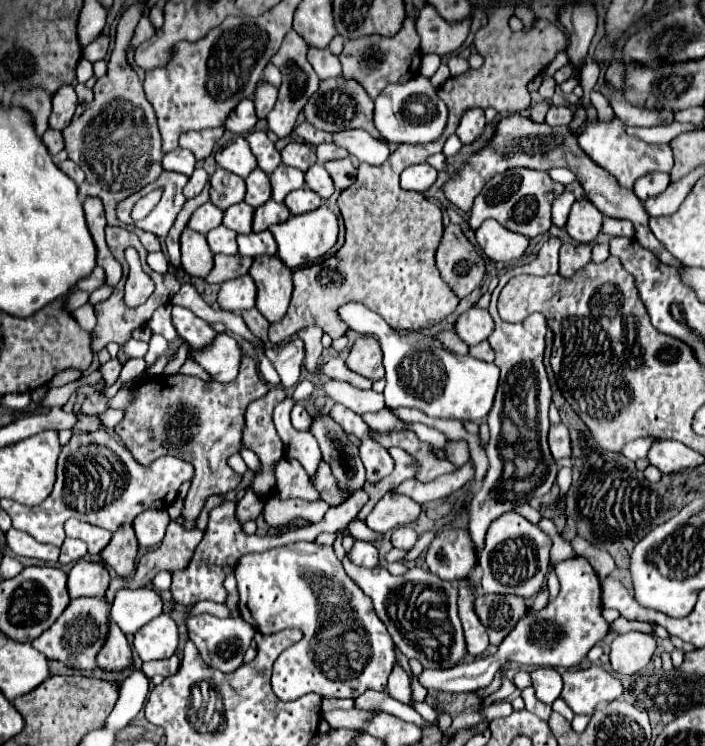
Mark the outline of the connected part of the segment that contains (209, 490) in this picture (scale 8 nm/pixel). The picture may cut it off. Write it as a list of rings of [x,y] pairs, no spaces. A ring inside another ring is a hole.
[[[250,356],[242,360],[242,368],[236,380],[222,384],[222,382],[204,382],[196,376],[156,376],[142,384],[132,400],[130,390],[120,388],[114,398],[110,398],[110,408],[124,408],[124,420],[114,428],[116,434],[124,440],[132,456],[142,464],[148,466],[156,458],[164,456],[166,452],[188,460],[194,466],[192,488],[184,500],[182,516],[186,518],[184,528],[192,530],[194,520],[200,514],[204,500],[212,494],[228,494],[240,484],[240,474],[236,474],[228,466],[228,458],[240,452],[240,436],[244,424],[244,412],[250,402],[262,398],[268,392],[268,384],[264,382],[258,366]],[[170,446],[184,446],[186,450],[170,448]]]

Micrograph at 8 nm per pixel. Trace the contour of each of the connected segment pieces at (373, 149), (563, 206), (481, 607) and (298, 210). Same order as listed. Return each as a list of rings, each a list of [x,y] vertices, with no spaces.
[[[342,130],[332,134],[332,140],[340,148],[346,148],[350,154],[354,154],[360,162],[372,166],[380,166],[390,154],[390,148],[384,140],[376,140],[364,130]]]
[[[564,190],[564,192],[554,200],[554,204],[552,204],[552,222],[554,222],[556,226],[564,226],[564,224],[566,224],[566,218],[568,218],[568,212],[570,212],[574,200],[576,200],[574,194],[568,192],[568,190]]]
[[[480,594],[476,598],[476,614],[488,630],[490,644],[498,646],[524,616],[526,602],[518,596],[496,596],[496,594]]]
[[[304,186],[304,188],[296,190],[296,192],[290,192],[286,196],[284,204],[288,206],[290,214],[306,214],[306,212],[316,210],[318,206],[322,206],[322,198],[316,192],[312,192],[310,188]]]

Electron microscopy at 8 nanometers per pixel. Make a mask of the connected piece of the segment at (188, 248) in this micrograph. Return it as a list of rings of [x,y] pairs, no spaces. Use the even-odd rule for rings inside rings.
[[[186,228],[180,236],[180,248],[182,248],[182,270],[190,276],[206,278],[208,272],[212,270],[214,258],[214,254],[208,248],[206,236]]]

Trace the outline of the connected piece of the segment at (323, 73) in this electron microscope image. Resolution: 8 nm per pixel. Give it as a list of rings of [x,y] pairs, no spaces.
[[[310,48],[308,50],[308,62],[312,64],[314,72],[320,76],[320,80],[326,80],[326,78],[334,78],[334,76],[340,76],[340,62],[338,62],[338,56],[330,54],[330,50],[316,50],[316,48]]]

